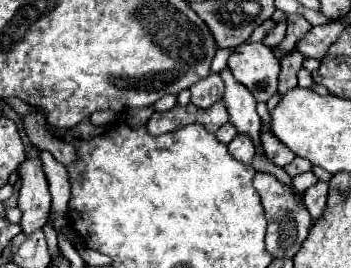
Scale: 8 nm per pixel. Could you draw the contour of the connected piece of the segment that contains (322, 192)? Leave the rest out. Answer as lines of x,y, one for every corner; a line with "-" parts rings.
317,182
315,186
307,188
303,194
303,204
307,206
313,220
321,218
325,210
325,202
327,202
327,182

